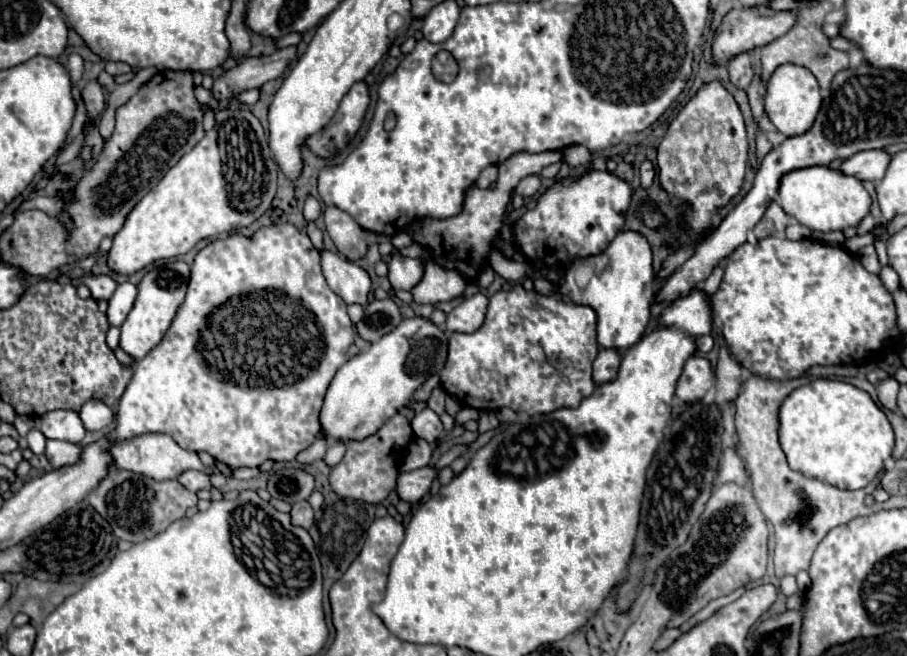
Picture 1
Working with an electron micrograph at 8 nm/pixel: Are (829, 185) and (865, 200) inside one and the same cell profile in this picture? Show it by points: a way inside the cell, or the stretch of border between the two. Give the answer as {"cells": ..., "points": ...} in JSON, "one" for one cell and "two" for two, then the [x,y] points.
{"cells":"one","points":[[847,191]]}

